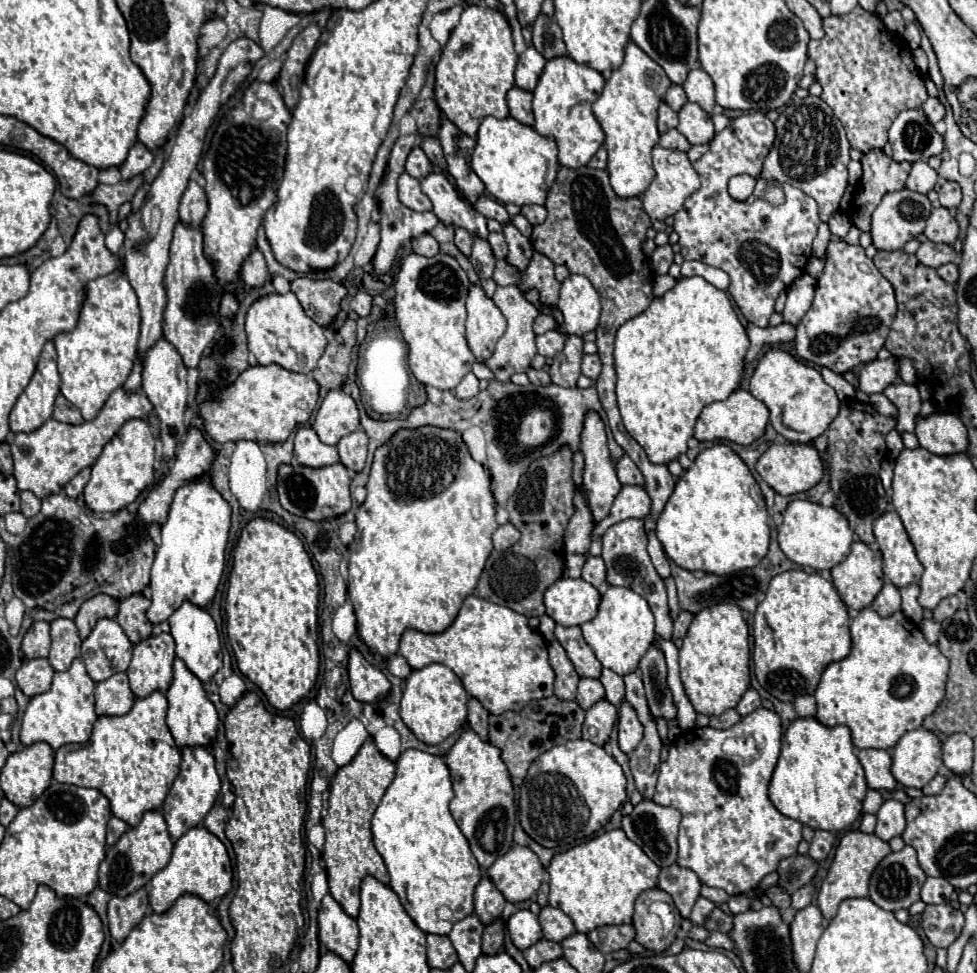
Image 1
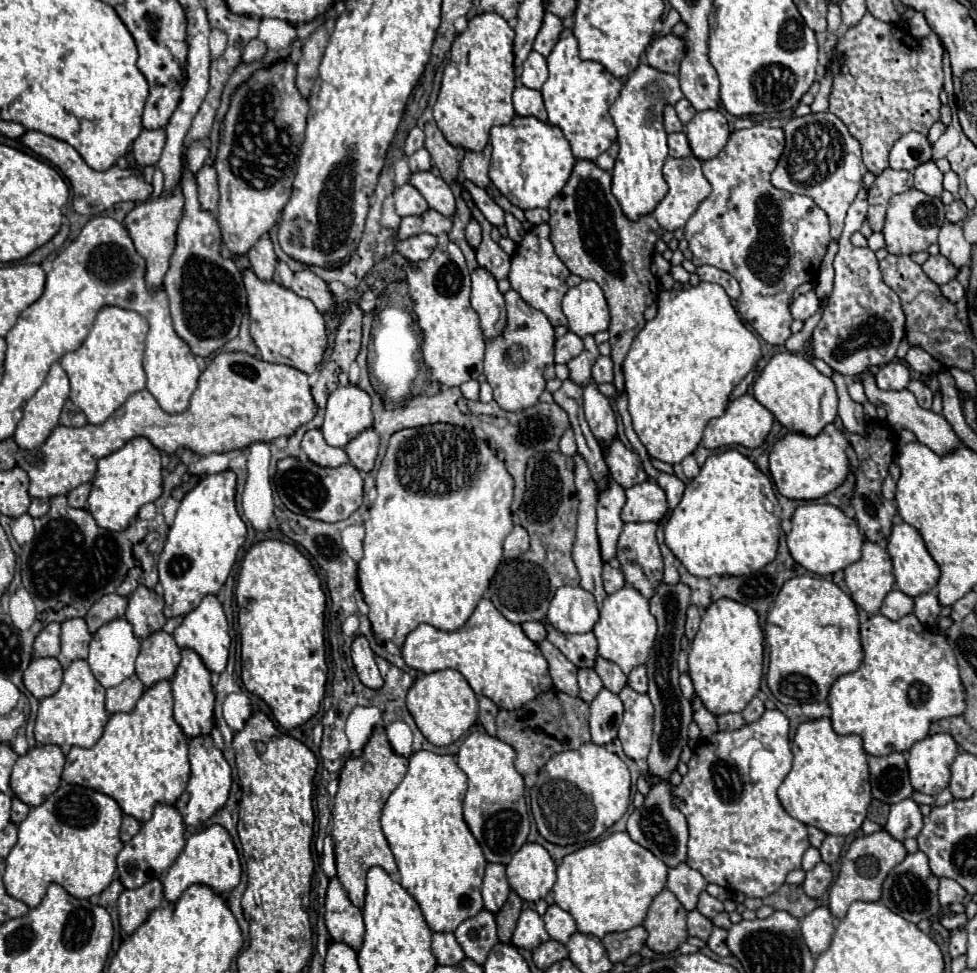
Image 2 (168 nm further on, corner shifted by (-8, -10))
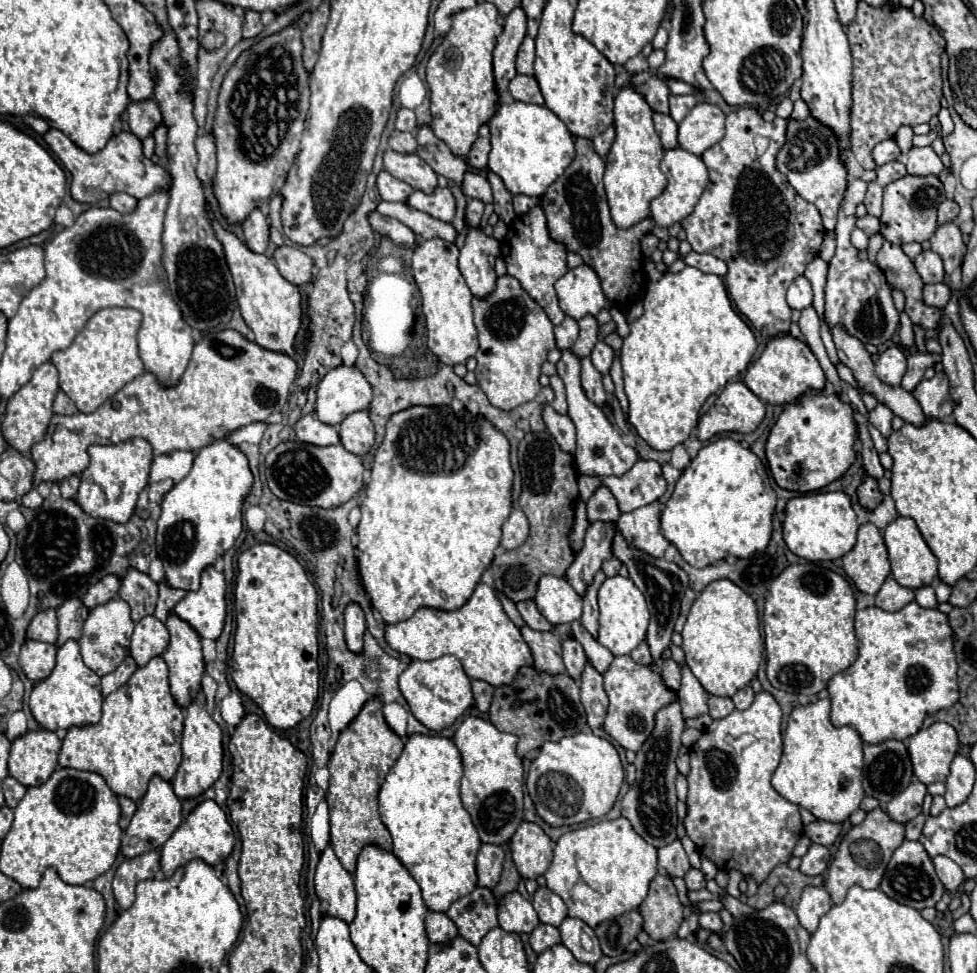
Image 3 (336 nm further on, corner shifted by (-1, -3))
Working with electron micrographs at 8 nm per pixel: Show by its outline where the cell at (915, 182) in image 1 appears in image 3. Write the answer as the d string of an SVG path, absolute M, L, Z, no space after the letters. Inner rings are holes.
M913 147L907 155L909 155L907 159L909 175L927 177L927 175L939 175L943 171L943 163L931 147Z

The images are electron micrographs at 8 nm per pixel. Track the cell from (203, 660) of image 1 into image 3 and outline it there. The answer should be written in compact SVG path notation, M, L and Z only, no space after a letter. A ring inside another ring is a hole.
M207 567L201 575L199 591L189 591L173 609L173 613L189 623L199 637L217 641L225 621L225 577Z

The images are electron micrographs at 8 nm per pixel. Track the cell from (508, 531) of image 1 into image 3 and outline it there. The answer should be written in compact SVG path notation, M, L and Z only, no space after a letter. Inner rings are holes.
M513 511L509 519L503 523L503 537L501 537L501 547L503 549L517 549L525 543L529 535L529 523L523 511Z

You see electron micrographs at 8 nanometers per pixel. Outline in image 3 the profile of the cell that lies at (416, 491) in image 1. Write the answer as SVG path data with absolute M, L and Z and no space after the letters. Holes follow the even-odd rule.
M409 407L407 411L399 411L391 415L387 423L387 433L383 443L379 445L373 467L371 479L367 483L365 499L361 503L361 521L357 527L357 551L359 555L359 575L365 593L371 599L371 605L383 617L385 625L395 625L399 621L409 619L421 607L433 607L439 611L457 611L467 603L471 593L475 591L477 583L481 581L483 571L493 561L493 553L501 541L501 525L507 521L511 513L511 485L513 485L513 471L509 463L509 443L503 433L499 433L487 419L473 417L467 411L453 411L451 407Z

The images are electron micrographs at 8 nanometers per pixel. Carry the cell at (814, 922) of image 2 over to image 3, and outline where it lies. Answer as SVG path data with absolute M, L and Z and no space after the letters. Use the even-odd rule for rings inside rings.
M807 887L801 895L801 901L795 909L799 923L809 931L815 933L819 927L819 919L831 909L831 897L823 887Z

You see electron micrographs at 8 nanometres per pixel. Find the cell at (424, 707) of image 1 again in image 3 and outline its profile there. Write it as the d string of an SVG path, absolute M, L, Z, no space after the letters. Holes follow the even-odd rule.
M443 655L433 661L411 661L411 665L399 677L399 689L413 713L413 717L431 731L451 727L471 705L471 679L465 675L459 659Z

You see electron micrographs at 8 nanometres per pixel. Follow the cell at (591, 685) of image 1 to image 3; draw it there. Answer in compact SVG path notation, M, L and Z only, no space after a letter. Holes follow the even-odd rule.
M569 637L569 639L563 641L563 661L565 661L567 675L571 679L579 681L581 673L583 673L583 667L587 663L587 657L585 657L585 651L583 651L583 647L577 639Z

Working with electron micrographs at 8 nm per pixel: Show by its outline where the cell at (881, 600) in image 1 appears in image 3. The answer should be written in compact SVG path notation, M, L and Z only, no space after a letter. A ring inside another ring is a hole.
M891 575L885 579L883 587L879 589L879 593L875 595L875 605L883 611L899 611L901 607L905 607L907 603L911 603L915 599L915 593L907 587L901 587Z

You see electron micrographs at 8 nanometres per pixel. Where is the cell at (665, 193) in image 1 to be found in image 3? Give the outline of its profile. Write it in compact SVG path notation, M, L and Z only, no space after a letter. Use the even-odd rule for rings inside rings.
M681 147L665 151L665 155L661 159L661 171L667 177L667 187L659 197L655 197L651 201L651 217L659 227L669 227L669 225L685 219L693 211L693 207L699 201L709 177L707 177L707 167L701 161L701 157L689 153Z

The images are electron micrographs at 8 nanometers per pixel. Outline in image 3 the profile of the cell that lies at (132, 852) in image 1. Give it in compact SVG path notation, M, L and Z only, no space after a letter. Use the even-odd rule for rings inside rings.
M153 777L145 797L137 805L137 813L133 815L133 819L129 823L129 827L125 831L125 837L121 839L121 853L123 853L123 857L125 859L133 859L133 857L139 857L143 853L149 853L149 851L155 851L155 849L163 847L163 843L181 825L181 819L183 819L183 815L181 815L181 801L173 793L171 783L163 781L161 777Z

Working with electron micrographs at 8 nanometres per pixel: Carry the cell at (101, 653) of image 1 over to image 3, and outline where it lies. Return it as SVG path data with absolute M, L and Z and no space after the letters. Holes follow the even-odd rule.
M113 597L111 601L91 609L89 617L85 621L85 627L83 627L83 635L79 639L83 663L91 671L95 671L99 677L115 671L119 667L119 663L129 655L131 633L133 633L133 621L129 617L129 605L123 599Z

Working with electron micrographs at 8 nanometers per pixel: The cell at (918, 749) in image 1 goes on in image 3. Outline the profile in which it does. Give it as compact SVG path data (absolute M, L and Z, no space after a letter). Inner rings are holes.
M933 723L915 733L907 743L913 773L921 783L929 785L947 779L951 759L959 749L959 739L951 725Z

